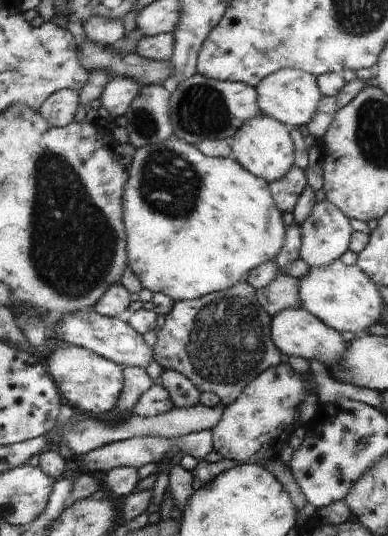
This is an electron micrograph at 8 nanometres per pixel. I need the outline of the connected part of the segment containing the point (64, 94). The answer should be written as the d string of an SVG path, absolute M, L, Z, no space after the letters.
M64 89L52 95L42 105L39 113L50 125L56 128L64 128L71 125L74 119L76 119L80 103L80 93L70 89Z

